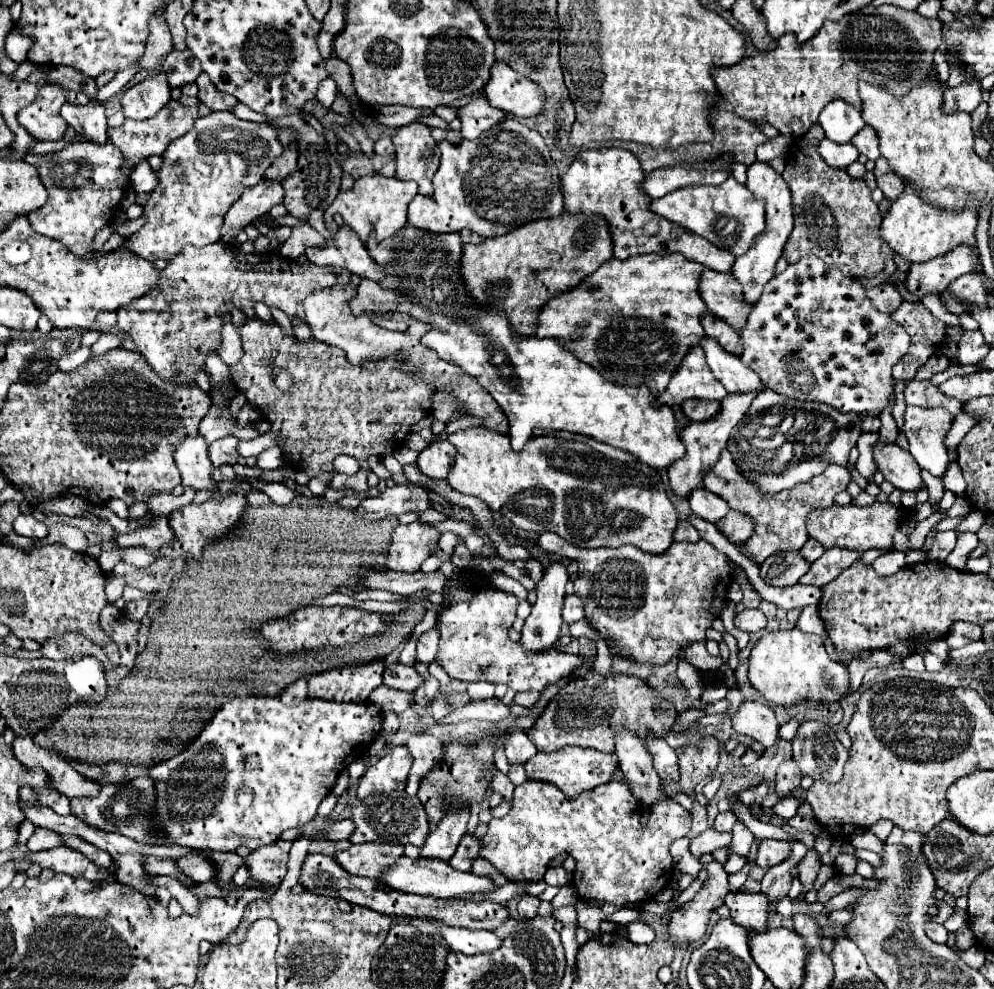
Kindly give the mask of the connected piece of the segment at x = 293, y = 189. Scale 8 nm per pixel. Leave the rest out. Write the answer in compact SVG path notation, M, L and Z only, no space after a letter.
M288 115L288 117L280 117L274 119L276 125L282 127L294 127L296 131L300 131L300 157L298 157L298 169L294 175L290 175L282 185L286 191L284 197L284 207L288 209L290 215L294 217L308 217L314 209L328 209L330 203L336 199L338 191L340 191L340 179L342 179L342 167L336 163L336 159L332 157L328 143L324 139L324 135L318 135L300 115Z

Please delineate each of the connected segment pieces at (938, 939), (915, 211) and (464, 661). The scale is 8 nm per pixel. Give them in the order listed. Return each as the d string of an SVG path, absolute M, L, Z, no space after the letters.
M928 923L928 925L926 925L926 935L928 935L934 943L946 943L948 931L944 929L942 923Z
M906 185L904 193L900 199L896 199L888 211L888 215L882 221L880 235L882 241L898 255L902 255L908 263L924 263L934 257L946 255L952 251L952 247L958 245L974 245L974 229L978 225L978 217L972 211L974 207L968 207L968 211L952 213L952 211L942 211L936 207L930 207L924 203L916 189L912 185Z
M472 583L466 585L470 591L474 591L470 601L456 601L450 603L446 607L440 609L438 619L436 619L436 629L440 631L440 645L438 645L438 653L436 653L436 663L454 679L460 681L490 681L490 683L506 683L510 689L514 691L544 691L544 687L558 683L560 679L570 677L578 667L582 667L582 657L578 655L568 655L558 651L558 667L540 667L538 663L542 661L540 657L548 657L546 655L528 655L522 647L518 647L518 643L512 643L508 637L508 627L514 623L516 619L516 607L518 607L518 597L512 593L506 593L498 587L494 587L492 583Z

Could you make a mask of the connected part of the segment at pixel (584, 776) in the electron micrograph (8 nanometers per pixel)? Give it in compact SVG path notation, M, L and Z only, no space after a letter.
M564 747L564 749L554 751L554 753L536 753L532 759L528 759L528 763L524 763L524 767L526 767L526 777L528 779L552 783L564 795L574 797L578 793L584 793L588 789L598 787L600 783L610 781L612 779L612 773L618 767L618 759L616 759L616 755L602 753L602 751L596 751L596 749Z

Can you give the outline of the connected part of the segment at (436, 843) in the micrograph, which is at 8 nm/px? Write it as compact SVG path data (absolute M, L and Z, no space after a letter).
M466 807L448 809L444 819L438 823L438 827L434 831L428 831L426 843L420 849L420 857L448 861L454 855L462 835L466 833L468 817L470 817L470 811Z

